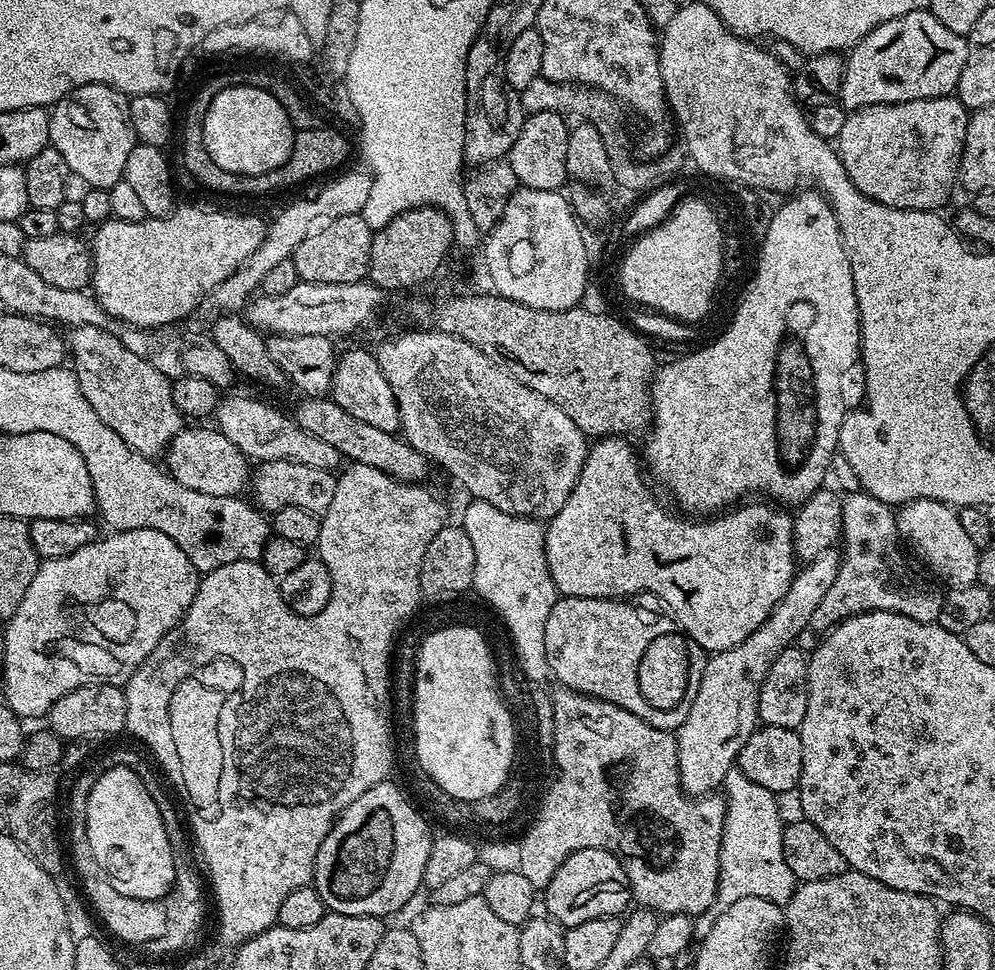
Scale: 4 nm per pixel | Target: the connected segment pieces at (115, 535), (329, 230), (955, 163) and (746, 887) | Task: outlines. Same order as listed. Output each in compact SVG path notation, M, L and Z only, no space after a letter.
M126 530L125 532L109 531L107 535L105 540L104 537L97 538L94 542L82 546L82 550L74 550L74 554L70 554L66 558L43 561L38 574L34 574L34 582L30 582L30 586L26 589L26 595L22 598L22 603L18 605L18 610L14 610L14 614L6 622L5 628L8 629L3 629L2 632L6 638L6 654L2 657L2 664L4 664L4 696L2 696L2 700L15 716L21 718L47 717L54 702L58 702L58 698L70 694L70 690L81 688L87 684L119 684L121 686L127 684L128 679L134 674L136 666L152 653L154 646L158 646L158 642L162 642L162 638L170 629L180 623L190 602L194 602L194 594L200 585L201 573L197 572L196 567L190 562L190 558L186 558L186 554L182 554L180 547L172 539L166 538L166 534L162 534L159 530Z
M363 215L334 218L322 230L310 234L310 238L302 238L294 251L291 260L298 266L298 274L303 282L358 282L368 275L370 262L370 246L374 229L366 226Z
M955 95L897 104L866 104L846 118L846 126L838 137L840 161L846 166L854 186L858 186L862 194L874 198L874 202L882 202L882 206L923 212L943 209L960 178L969 115L969 109Z
M738 768L729 772L725 781L726 823L720 847L720 876L717 905L725 908L741 898L766 898L786 906L796 892L798 881L786 864L782 838L784 823L781 820L777 795L750 782Z

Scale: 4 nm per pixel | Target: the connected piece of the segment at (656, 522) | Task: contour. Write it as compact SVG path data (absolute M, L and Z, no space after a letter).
M600 438L595 441L589 447L588 457L582 468L582 474L578 476L578 482L574 486L574 490L570 490L570 498L566 498L566 506L562 506L562 510L558 510L558 514L554 514L554 518L550 521L547 521L546 527L544 529L544 549L546 550L546 566L550 570L550 578L554 578L554 586L556 587L557 593L561 597L573 596L574 598L602 598L604 600L618 600L621 598L636 598L639 592L649 592L652 596L657 596L661 600L663 607L667 609L670 613L673 620L676 621L681 632L684 632L690 637L694 642L698 642L698 646L702 646L705 650L705 653L711 654L714 652L721 652L722 650L730 650L734 646L738 646L738 642L742 642L746 638L750 638L750 634L754 634L754 630L758 630L764 622L766 622L768 615L778 606L778 602L782 602L782 598L786 594L786 590L790 590L792 585L792 580L796 577L798 571L798 553L796 551L796 542L794 539L794 520L791 515L787 516L785 509L783 507L777 506L772 502L760 502L764 504L748 504L752 502L744 502L739 506L733 507L731 510L725 510L719 514L713 515L711 518L685 518L683 515L677 514L675 511L667 512L666 509L660 505L660 500L658 497L652 493L653 485L649 483L646 479L645 469L642 467L641 457L638 455L637 449L636 452L634 449L628 445L629 441L624 438Z

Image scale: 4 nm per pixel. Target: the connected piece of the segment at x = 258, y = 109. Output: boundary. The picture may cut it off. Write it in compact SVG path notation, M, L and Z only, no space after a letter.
M234 85L213 99L204 116L204 138L210 158L234 174L266 174L290 158L296 141L290 113L266 90Z

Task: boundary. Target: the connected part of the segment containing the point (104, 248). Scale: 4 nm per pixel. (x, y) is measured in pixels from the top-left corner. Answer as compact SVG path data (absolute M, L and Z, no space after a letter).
M177 207L169 216L145 218L142 222L122 222L111 218L95 229L96 237L90 240L92 253L92 279L90 292L113 321L134 328L160 330L164 324L184 320L199 304L205 303L209 292L219 284L254 250L262 244L266 231L265 221L256 216L239 216L236 212L207 212L204 208Z

